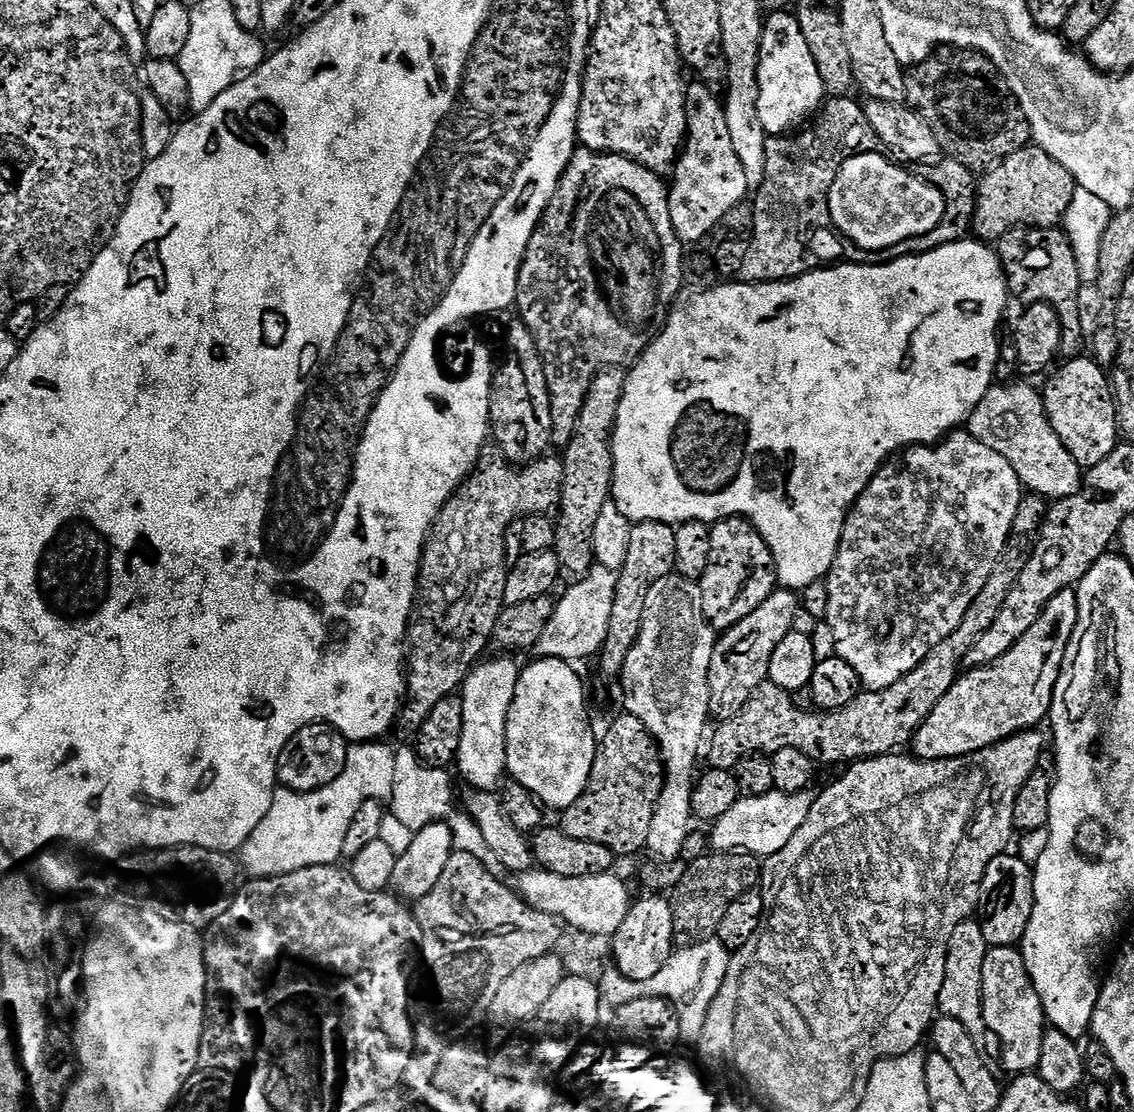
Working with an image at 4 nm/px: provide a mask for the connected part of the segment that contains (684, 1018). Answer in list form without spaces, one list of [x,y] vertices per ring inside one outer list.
[[[704,938],[689,944],[692,944],[689,948],[673,951],[662,970],[648,981],[628,980],[617,970],[605,971],[598,980],[598,992],[603,1003],[619,1006],[632,999],[642,999],[644,996],[660,997],[672,1005],[683,1027],[685,1024],[692,1034],[699,1034],[710,1010],[710,1002],[714,1002],[726,976],[730,952],[716,938]]]

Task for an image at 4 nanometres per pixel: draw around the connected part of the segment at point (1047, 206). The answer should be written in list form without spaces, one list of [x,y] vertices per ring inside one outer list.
[[[1026,146],[987,169],[975,189],[971,231],[981,242],[1000,240],[1011,228],[1052,228],[1061,223],[1077,195],[1077,183],[1057,160],[1035,146]]]

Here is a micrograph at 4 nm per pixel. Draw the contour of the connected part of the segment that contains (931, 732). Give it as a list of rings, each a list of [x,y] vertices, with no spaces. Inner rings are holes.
[[[1048,612],[1048,616],[1041,613],[1041,616],[1044,617],[1044,620],[1039,620],[1040,624],[1034,622],[1032,626],[1018,638],[1016,644],[1012,649],[1007,650],[1006,654],[1002,654],[1000,658],[996,661],[992,661],[989,664],[982,665],[979,668],[969,668],[967,670],[961,671],[960,674],[956,677],[956,681],[950,686],[950,690],[946,695],[936,703],[934,708],[930,710],[928,717],[920,726],[918,726],[915,733],[913,733],[910,739],[910,748],[914,753],[914,756],[919,760],[938,760],[938,759],[957,759],[959,756],[971,756],[973,757],[976,752],[981,752],[984,748],[989,748],[995,744],[1002,743],[1006,738],[1011,736],[1017,736],[1020,732],[1027,732],[1029,730],[1035,729],[1036,724],[1040,724],[1049,719],[1051,710],[1052,710],[1052,694],[1056,690],[1056,683],[1060,677],[1060,670],[1056,666],[1056,616],[1052,616],[1052,612]]]

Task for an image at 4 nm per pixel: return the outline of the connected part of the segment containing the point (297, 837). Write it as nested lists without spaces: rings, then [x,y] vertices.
[[[356,742],[347,749],[339,776],[322,787],[296,792],[275,789],[266,816],[238,849],[236,858],[249,877],[281,876],[306,866],[336,864],[344,831],[362,804],[389,799],[394,775],[393,749],[384,742]]]

